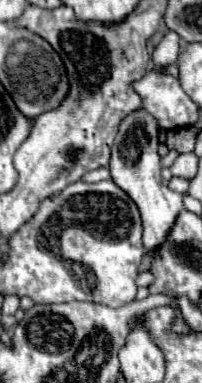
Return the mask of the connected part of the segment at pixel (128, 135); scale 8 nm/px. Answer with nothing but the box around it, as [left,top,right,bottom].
[111,109,183,251]

